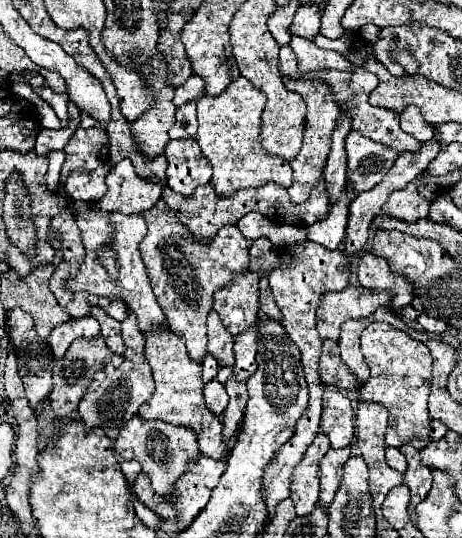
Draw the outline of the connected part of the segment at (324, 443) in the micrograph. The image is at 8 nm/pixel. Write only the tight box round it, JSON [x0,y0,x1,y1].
[289,433,331,517]

